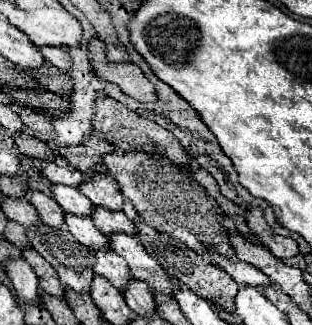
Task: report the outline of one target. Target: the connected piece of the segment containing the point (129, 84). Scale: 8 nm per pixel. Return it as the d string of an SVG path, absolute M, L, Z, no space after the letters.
M97 37L89 39L87 47L89 47L91 69L99 79L119 85L119 89L125 95L129 95L137 101L143 101L143 103L155 101L153 83L147 81L147 77L141 73L139 67L135 67L133 63L111 63L111 61L107 61L103 43Z

